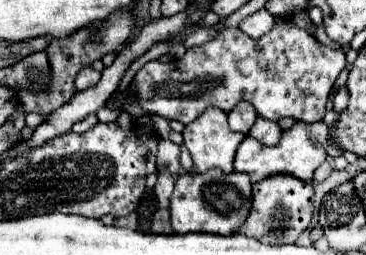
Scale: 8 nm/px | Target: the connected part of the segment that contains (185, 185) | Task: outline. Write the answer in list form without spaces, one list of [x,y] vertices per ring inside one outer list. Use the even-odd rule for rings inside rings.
[[[209,170],[205,174],[185,172],[175,180],[175,192],[171,196],[169,212],[171,212],[171,226],[177,234],[187,232],[207,232],[207,234],[235,234],[237,228],[247,220],[251,212],[253,200],[253,186],[249,174],[231,172],[225,174],[223,170]]]

